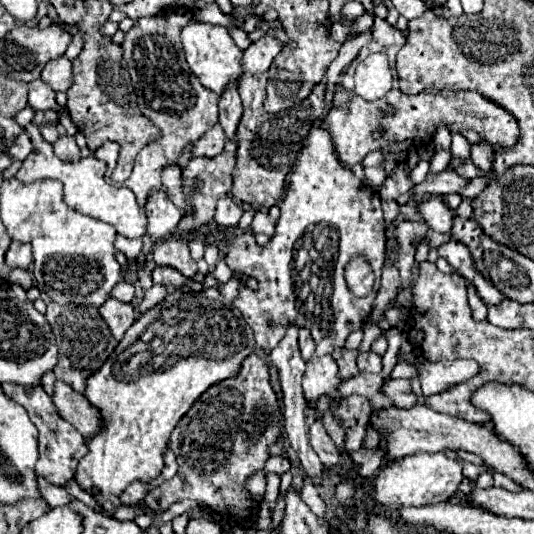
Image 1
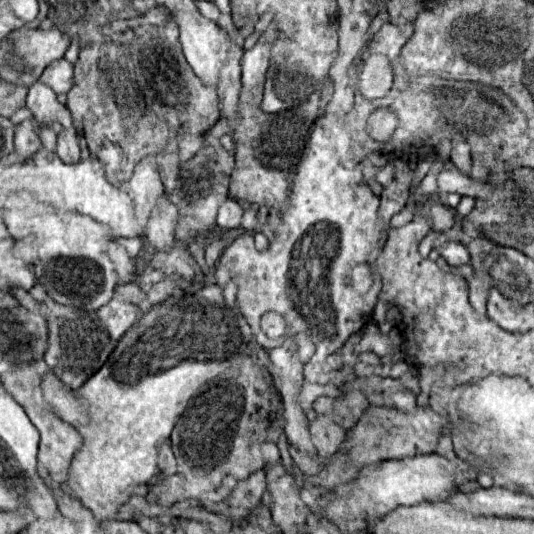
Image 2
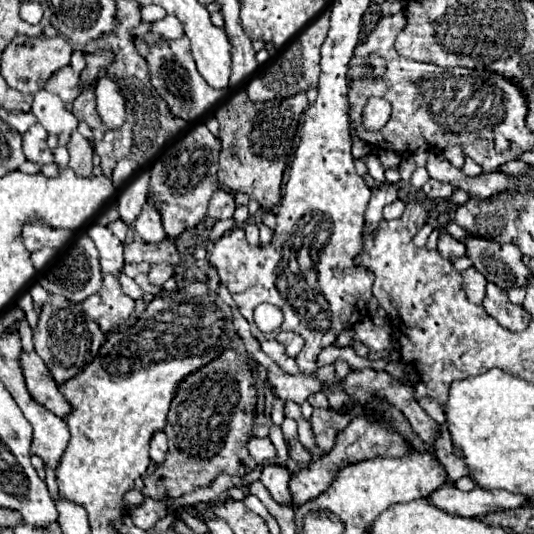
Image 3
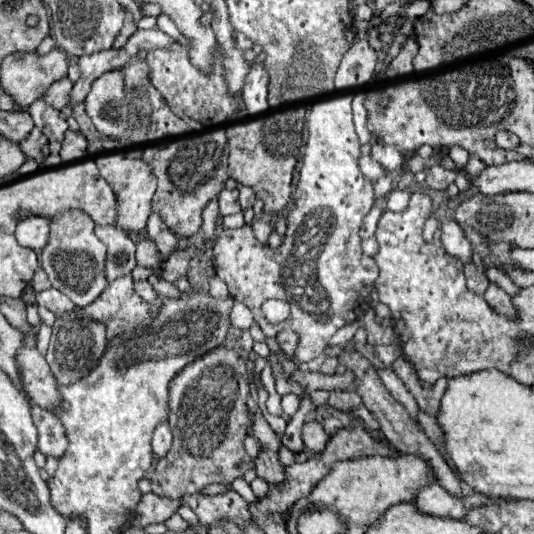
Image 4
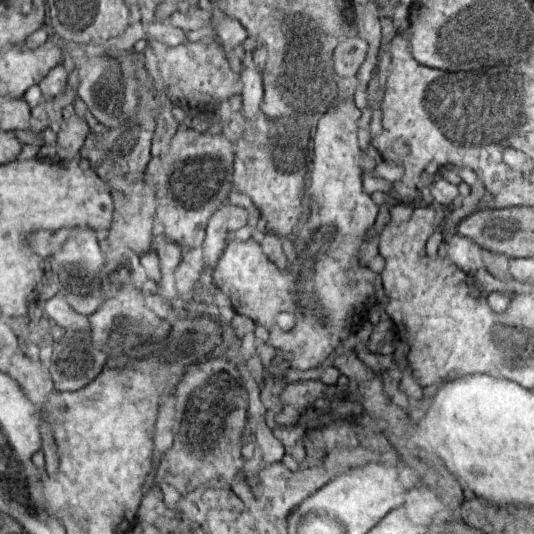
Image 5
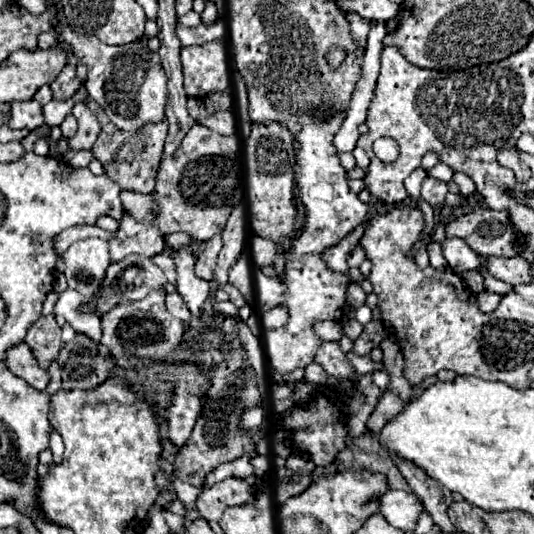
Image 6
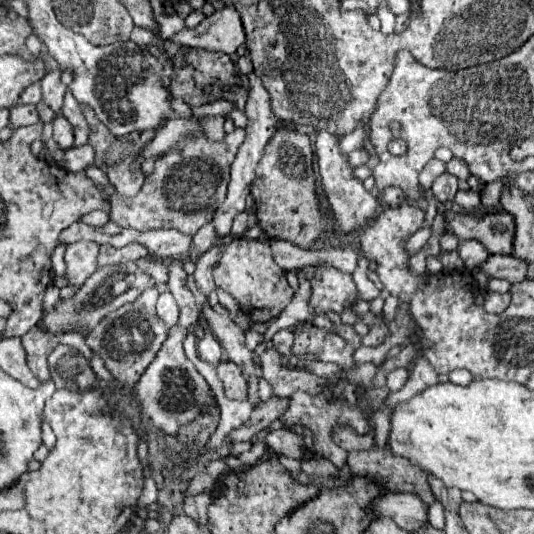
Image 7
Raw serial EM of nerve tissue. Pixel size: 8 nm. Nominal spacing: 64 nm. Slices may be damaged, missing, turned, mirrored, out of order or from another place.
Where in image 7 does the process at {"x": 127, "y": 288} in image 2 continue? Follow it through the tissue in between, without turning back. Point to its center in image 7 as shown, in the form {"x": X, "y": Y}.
{"x": 167, "y": 308}

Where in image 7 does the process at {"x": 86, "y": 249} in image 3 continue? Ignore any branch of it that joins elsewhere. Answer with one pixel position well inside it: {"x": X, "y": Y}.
{"x": 81, "y": 259}

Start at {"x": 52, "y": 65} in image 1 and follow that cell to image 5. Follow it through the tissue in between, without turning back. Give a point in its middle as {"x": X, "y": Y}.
{"x": 55, "y": 81}

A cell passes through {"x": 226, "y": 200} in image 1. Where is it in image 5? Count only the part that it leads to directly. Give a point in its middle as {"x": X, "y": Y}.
{"x": 238, "y": 218}

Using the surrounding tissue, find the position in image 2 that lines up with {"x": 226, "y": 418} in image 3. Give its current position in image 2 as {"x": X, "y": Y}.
{"x": 231, "y": 423}

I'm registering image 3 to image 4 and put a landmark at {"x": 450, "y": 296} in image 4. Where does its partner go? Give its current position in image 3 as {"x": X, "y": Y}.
{"x": 448, "y": 300}

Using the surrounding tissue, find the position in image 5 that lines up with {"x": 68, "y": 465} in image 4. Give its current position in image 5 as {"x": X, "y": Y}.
{"x": 69, "y": 468}

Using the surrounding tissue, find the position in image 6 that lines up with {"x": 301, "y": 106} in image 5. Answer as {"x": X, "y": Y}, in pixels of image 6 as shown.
{"x": 285, "y": 107}

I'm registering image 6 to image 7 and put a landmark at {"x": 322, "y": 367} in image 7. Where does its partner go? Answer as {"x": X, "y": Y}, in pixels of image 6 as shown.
{"x": 309, "y": 368}

